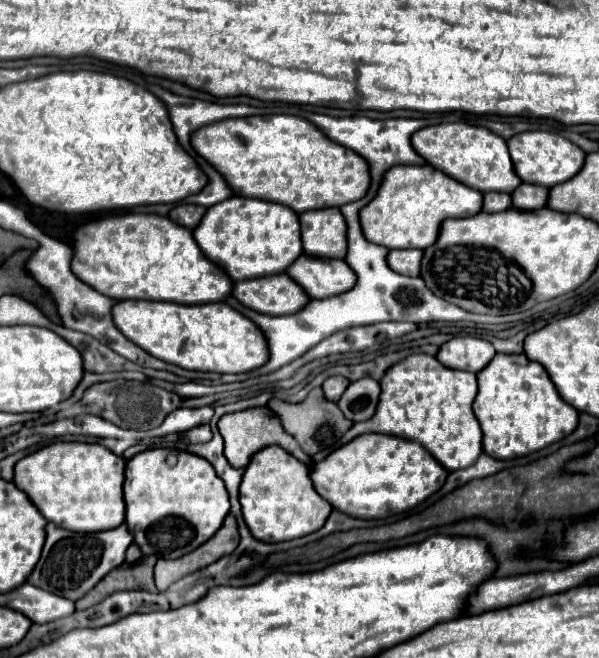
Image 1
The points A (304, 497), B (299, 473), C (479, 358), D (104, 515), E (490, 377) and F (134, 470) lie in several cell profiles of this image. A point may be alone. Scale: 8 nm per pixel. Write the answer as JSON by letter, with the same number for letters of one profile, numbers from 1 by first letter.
{"A":1,"B":1,"C":2,"D":3,"E":4,"F":5}

